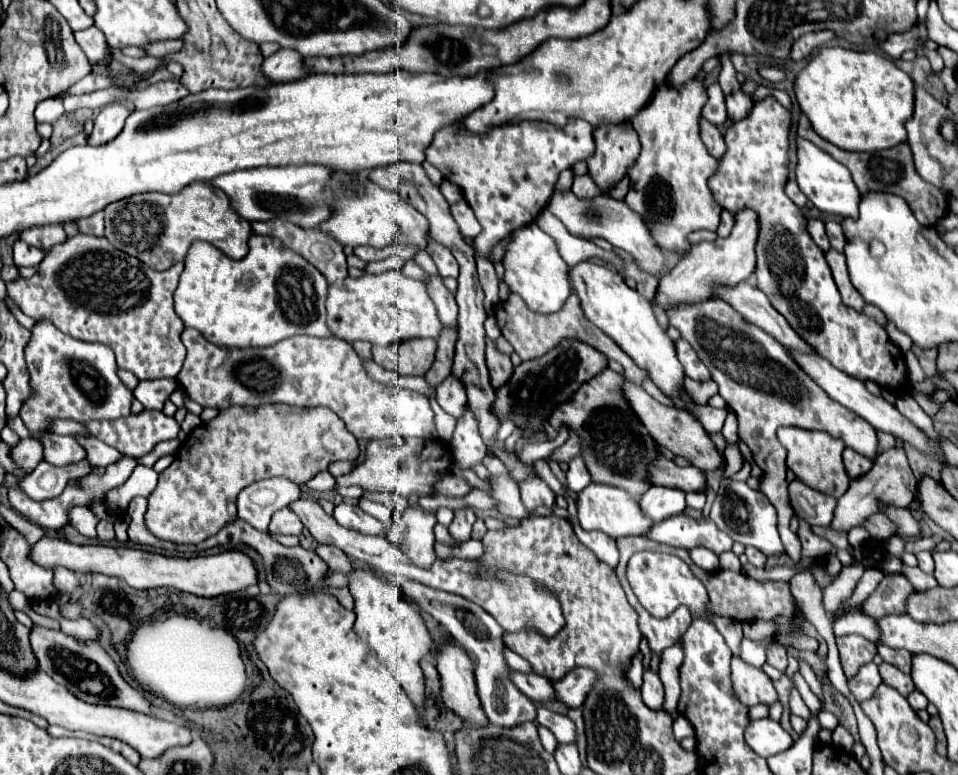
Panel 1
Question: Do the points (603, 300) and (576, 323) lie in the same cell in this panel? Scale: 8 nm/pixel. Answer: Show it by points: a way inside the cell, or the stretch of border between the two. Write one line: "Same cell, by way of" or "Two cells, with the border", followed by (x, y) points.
Two cells, with the border (571, 293), (577, 296), (577, 301), (580, 301), (585, 317), (600, 328), (602, 332), (610, 336), (640, 368), (646, 369)

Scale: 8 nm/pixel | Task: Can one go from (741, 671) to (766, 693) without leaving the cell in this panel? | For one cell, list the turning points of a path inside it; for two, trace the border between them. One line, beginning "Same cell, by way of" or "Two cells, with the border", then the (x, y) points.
Same cell, by way of (755, 682)

